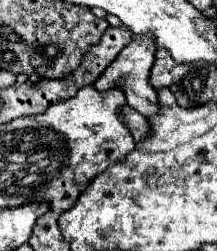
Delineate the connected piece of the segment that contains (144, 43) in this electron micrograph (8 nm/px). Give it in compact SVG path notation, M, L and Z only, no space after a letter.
M133 36L133 40L129 42L129 46L125 46L119 56L115 58L115 62L111 62L111 66L107 66L107 70L93 82L93 86L97 90L109 90L111 86L123 86L125 90L125 98L127 104L135 110L139 110L139 114L143 114L145 118L153 118L155 114L159 114L159 98L157 92L153 90L153 86L149 84L149 70L153 66L155 60L155 44L151 38L143 38L143 36Z

